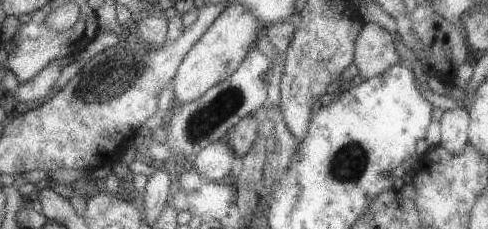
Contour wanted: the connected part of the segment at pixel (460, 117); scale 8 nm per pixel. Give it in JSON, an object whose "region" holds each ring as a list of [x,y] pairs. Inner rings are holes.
{"region":[[[454,108],[442,110],[440,118],[440,148],[450,154],[460,154],[462,148],[468,144],[468,110]]]}

